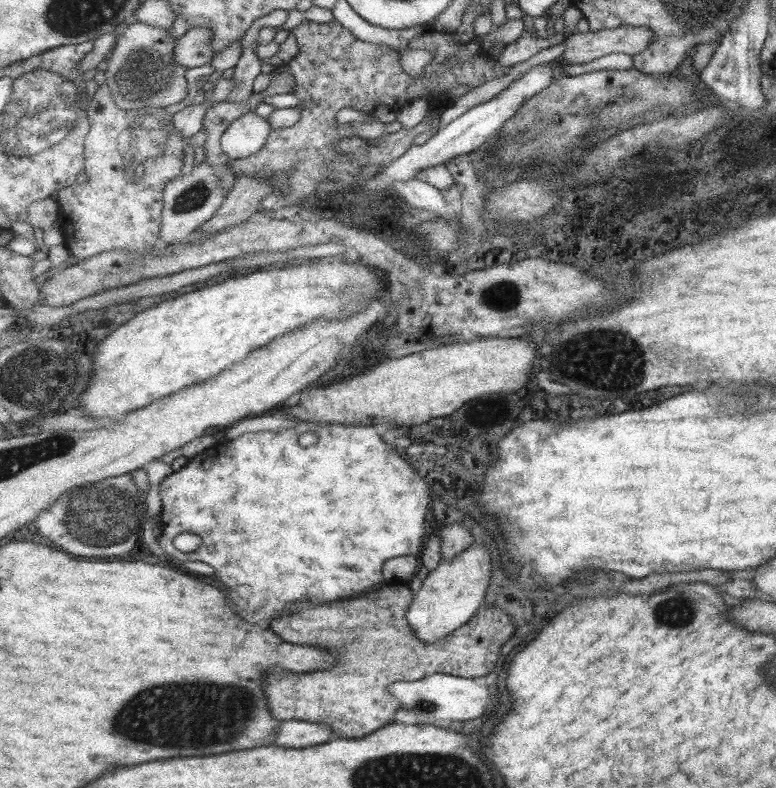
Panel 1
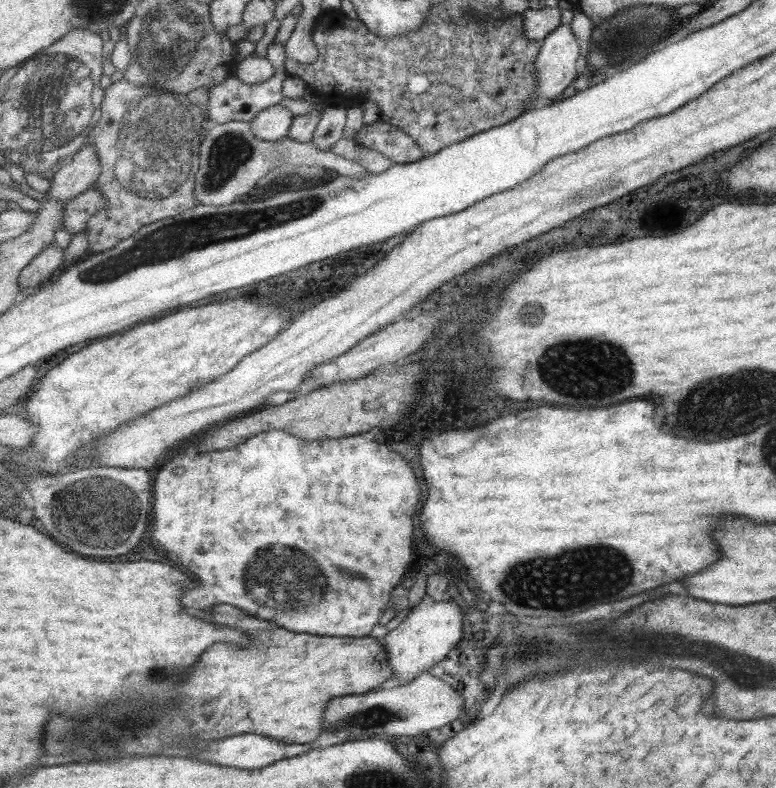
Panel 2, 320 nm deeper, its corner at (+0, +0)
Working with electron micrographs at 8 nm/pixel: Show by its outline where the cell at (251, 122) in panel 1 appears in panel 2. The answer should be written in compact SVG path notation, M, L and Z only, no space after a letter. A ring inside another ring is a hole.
M270 106L262 110L251 122L253 132L266 141L278 141L288 136L295 115L288 106Z

